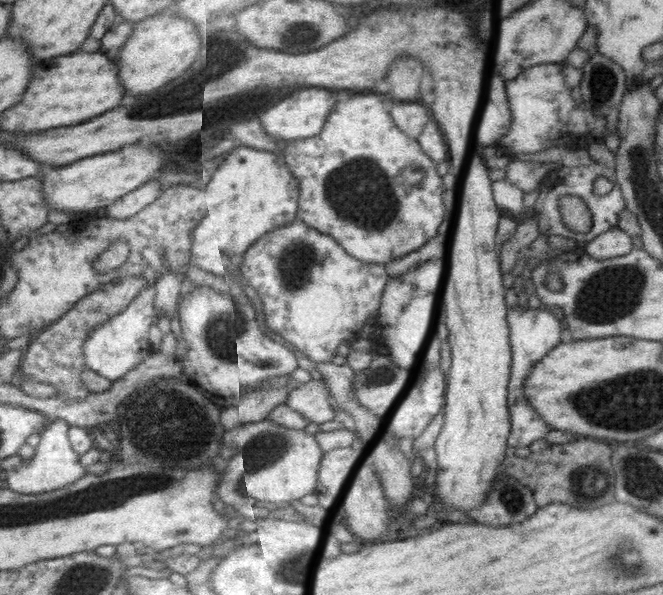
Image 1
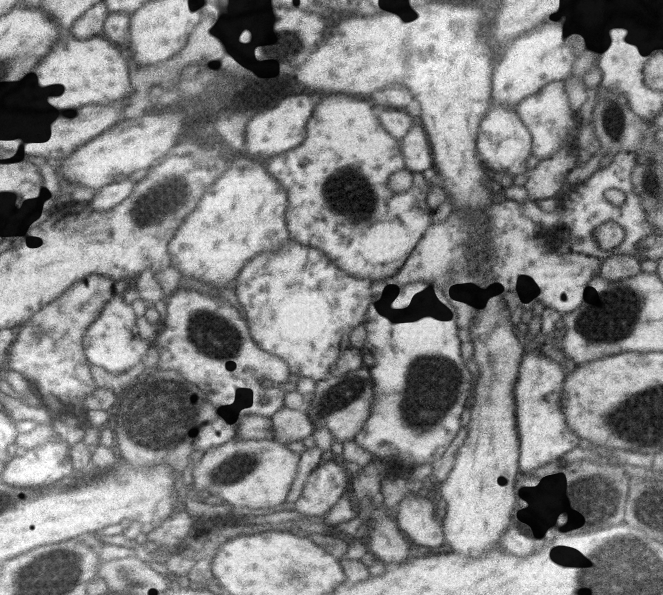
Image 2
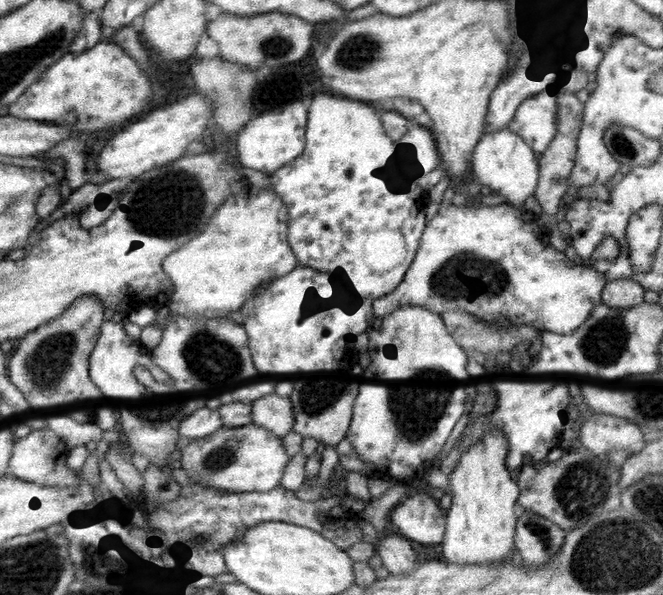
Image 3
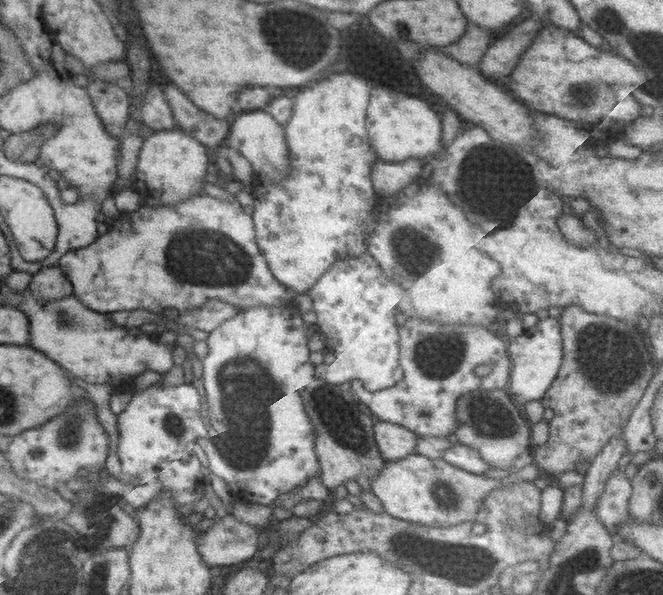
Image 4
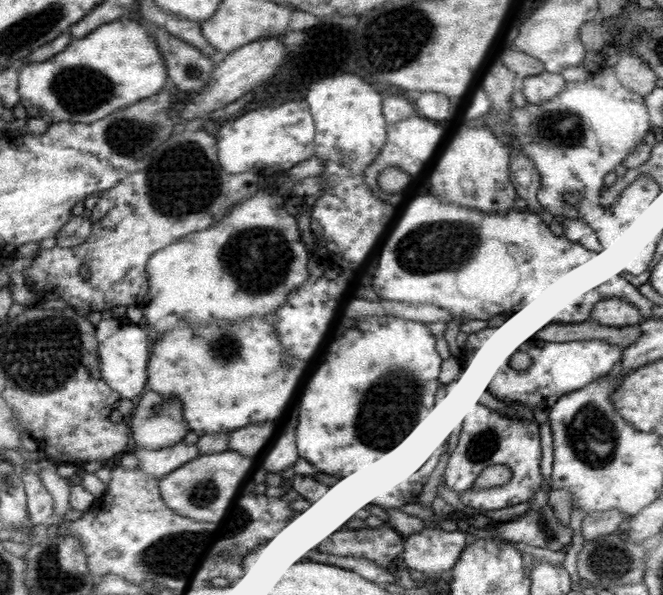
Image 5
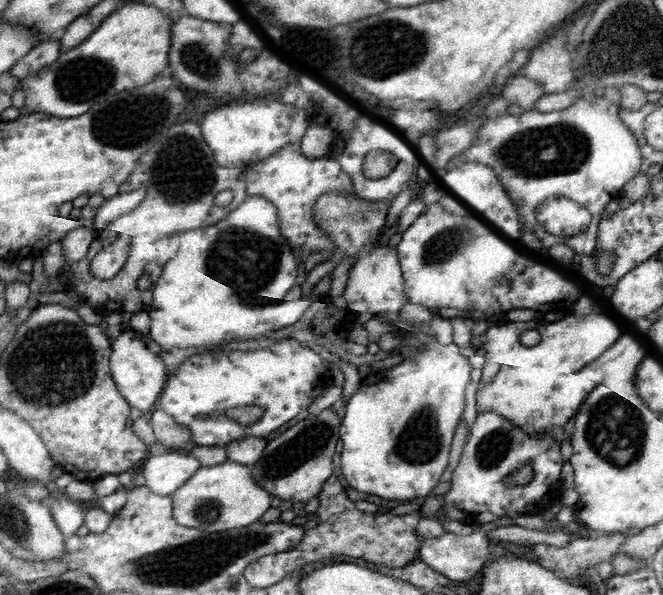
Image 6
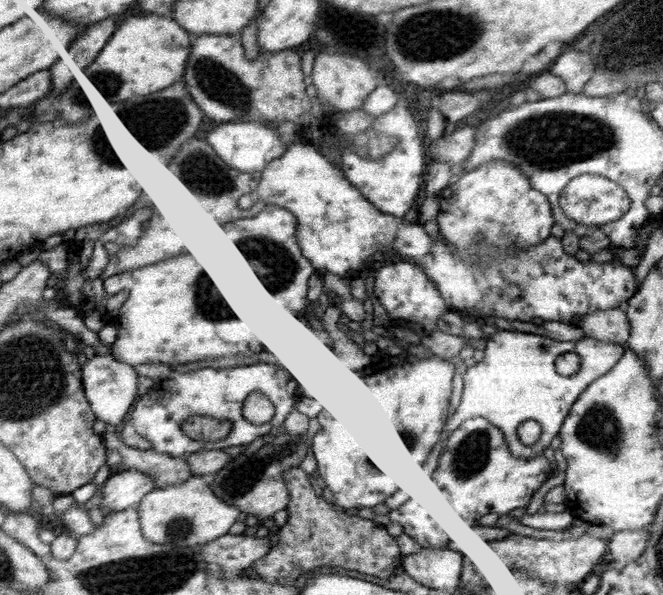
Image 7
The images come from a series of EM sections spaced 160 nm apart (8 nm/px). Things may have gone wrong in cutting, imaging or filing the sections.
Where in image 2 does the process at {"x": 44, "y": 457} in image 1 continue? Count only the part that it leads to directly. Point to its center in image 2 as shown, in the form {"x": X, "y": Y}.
{"x": 45, "y": 465}

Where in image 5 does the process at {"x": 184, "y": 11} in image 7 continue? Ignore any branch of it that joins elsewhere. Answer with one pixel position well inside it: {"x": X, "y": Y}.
{"x": 243, "y": 19}

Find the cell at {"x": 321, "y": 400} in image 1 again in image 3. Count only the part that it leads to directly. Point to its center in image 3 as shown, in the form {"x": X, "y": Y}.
{"x": 273, "y": 413}

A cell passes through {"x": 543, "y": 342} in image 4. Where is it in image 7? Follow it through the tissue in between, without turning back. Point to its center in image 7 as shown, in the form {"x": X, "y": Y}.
{"x": 111, "y": 386}

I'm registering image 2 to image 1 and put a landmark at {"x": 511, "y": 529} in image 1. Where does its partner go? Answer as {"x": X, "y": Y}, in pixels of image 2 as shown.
{"x": 520, "y": 544}

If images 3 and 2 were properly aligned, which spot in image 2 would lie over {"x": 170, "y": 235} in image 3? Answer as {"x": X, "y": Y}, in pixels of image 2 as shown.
{"x": 169, "y": 223}

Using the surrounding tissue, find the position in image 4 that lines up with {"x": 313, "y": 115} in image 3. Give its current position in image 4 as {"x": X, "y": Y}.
{"x": 359, "y": 100}

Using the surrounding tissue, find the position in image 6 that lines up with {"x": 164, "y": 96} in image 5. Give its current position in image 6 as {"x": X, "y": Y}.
{"x": 161, "y": 83}

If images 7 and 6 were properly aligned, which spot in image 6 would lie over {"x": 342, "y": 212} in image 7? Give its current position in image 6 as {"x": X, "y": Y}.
{"x": 327, "y": 206}

